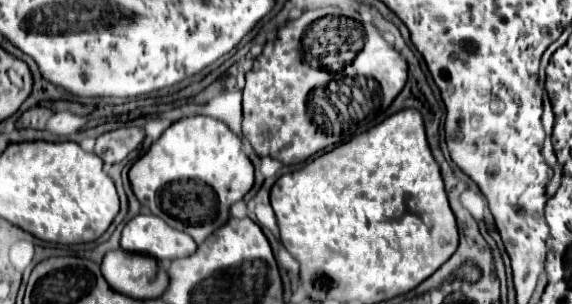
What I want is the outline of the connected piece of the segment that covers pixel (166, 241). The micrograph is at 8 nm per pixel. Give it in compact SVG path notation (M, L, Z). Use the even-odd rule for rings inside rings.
M138 214L124 230L120 246L126 252L154 256L156 260L176 260L192 256L198 248L190 234L174 230L154 214Z

